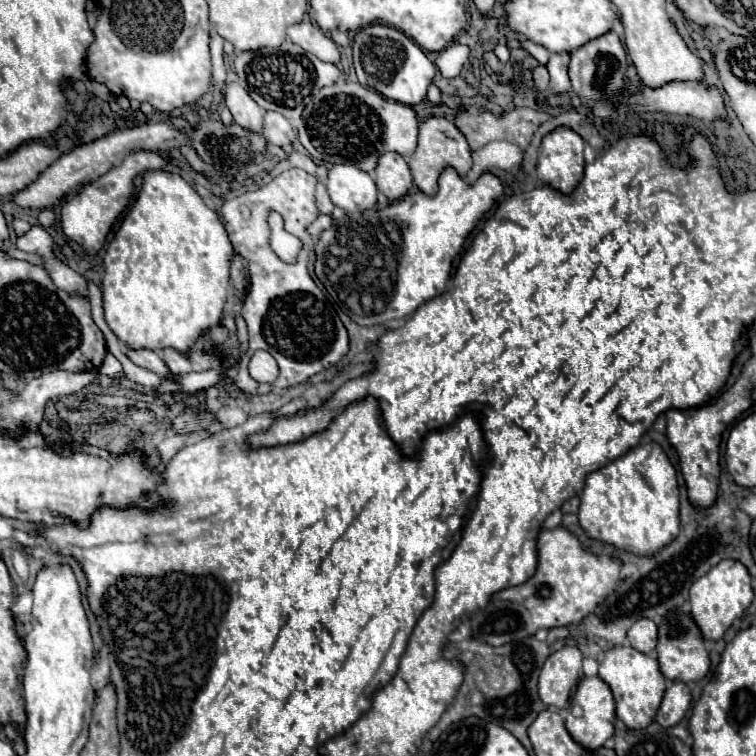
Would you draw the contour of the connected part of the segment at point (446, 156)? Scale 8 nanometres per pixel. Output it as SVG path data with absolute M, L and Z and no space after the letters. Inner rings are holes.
M429 117L421 121L419 125L419 141L417 141L417 151L409 157L409 169L413 173L415 185L425 193L425 195L435 195L437 193L437 179L443 173L443 169L453 167L461 177L469 173L473 167L471 161L471 149L463 137L463 133L445 117Z

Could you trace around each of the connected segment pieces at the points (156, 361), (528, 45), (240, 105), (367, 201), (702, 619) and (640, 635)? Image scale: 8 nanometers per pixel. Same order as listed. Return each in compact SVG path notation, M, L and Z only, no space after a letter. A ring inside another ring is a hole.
M127 349L127 357L129 357L135 365L145 367L145 369L149 369L149 371L153 371L153 373L161 375L161 377L171 373L171 371L169 371L169 367L165 365L165 361L161 359L161 355L159 355L159 353L155 353L155 351L147 351L147 349L133 351L133 349Z
M523 41L523 47L525 47L525 51L527 51L527 53L531 53L539 63L547 65L547 61L549 61L549 51L547 51L545 47L535 45L535 43L531 43L531 41Z
M227 85L225 87L225 105L233 113L233 119L243 129L249 129L249 133L263 133L263 115L265 111L247 95L247 91L241 85Z
M345 163L329 169L329 197L347 213L363 213L377 205L377 187L369 173Z
M727 559L715 565L705 577L699 577L691 587L691 615L695 623L699 625L705 639L721 639L725 631L731 627L731 623L741 617L747 607L753 601L753 587L751 587L751 575L747 567L739 561Z
M639 619L627 631L627 639L633 649L641 653L651 653L657 645L657 625L651 619Z

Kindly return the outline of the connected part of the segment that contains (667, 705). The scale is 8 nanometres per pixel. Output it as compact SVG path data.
M673 681L673 685L667 687L667 691L663 695L663 701L661 701L661 707L659 707L655 721L661 727L673 727L683 719L689 705L691 705L689 687L681 681Z

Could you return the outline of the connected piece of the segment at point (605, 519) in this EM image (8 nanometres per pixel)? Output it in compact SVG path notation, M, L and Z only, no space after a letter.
M645 441L629 449L609 465L589 473L581 493L579 523L589 537L615 545L619 549L627 549L635 555L653 555L669 541L673 541L673 537L677 537L679 533L679 487L675 467L671 465L661 445L655 441Z

